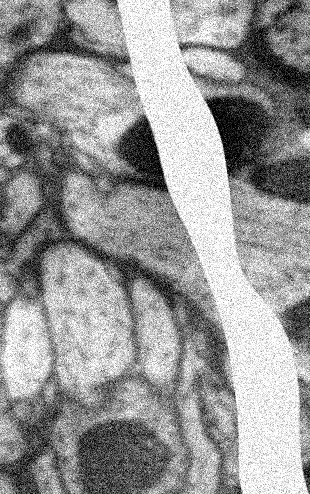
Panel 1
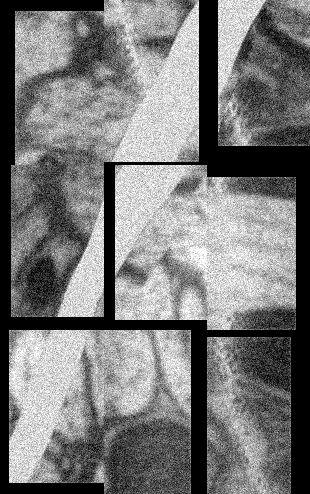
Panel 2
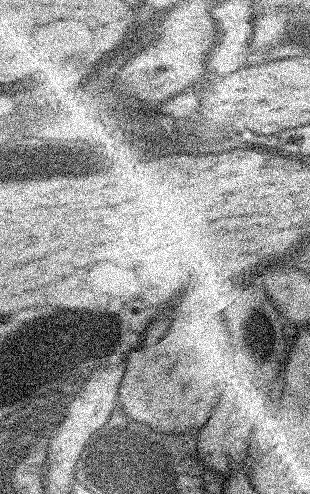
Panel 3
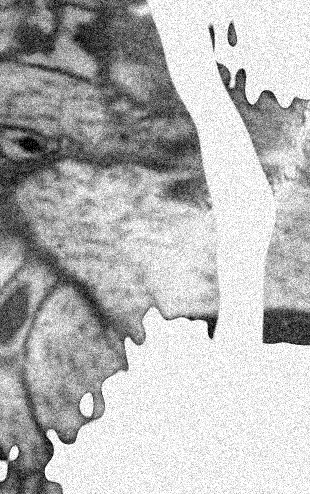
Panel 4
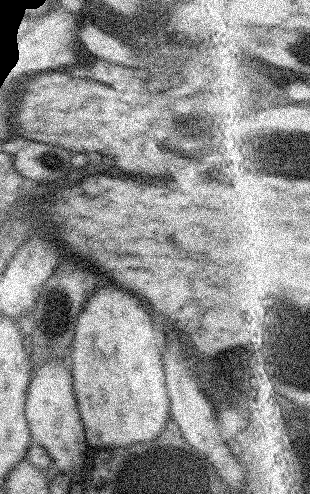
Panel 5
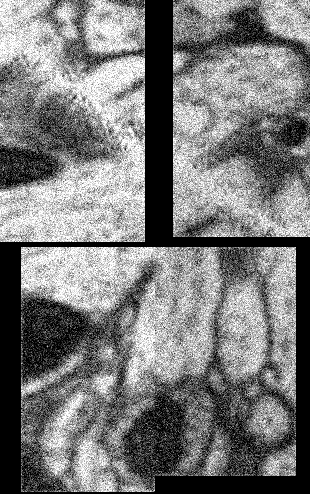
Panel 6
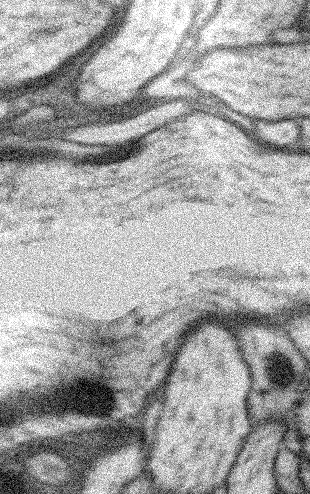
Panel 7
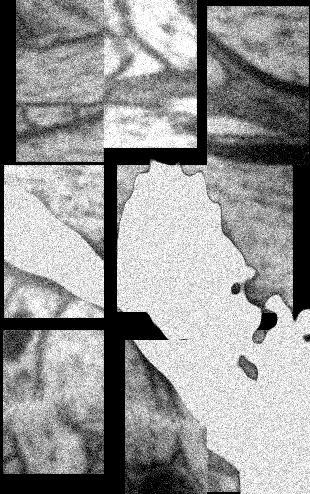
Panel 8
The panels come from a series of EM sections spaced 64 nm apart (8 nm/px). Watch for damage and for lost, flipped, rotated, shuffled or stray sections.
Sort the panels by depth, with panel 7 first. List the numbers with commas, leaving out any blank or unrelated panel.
7, 8, 3, 4, 5, 2, 6, 1

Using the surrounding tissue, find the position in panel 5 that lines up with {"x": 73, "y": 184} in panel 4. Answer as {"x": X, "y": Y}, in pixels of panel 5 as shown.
{"x": 105, "y": 199}

